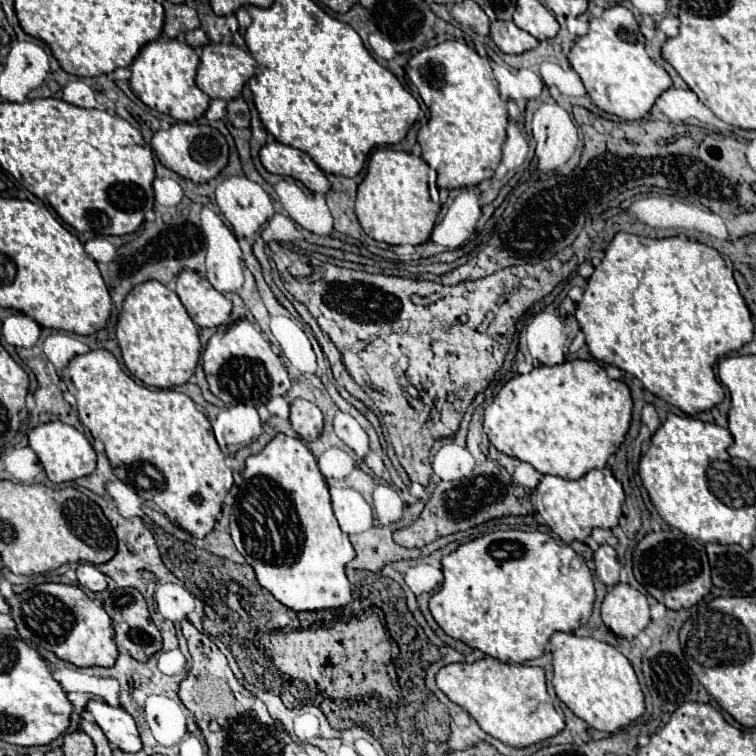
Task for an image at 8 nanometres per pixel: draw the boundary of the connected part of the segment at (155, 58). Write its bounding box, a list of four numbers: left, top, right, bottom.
[130,39,210,123]

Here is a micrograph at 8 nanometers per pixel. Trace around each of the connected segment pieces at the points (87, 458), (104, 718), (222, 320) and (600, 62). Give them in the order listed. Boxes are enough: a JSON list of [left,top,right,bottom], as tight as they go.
[[28,421,96,483],[88,701,142,753],[176,269,230,327],[568,7,672,121]]

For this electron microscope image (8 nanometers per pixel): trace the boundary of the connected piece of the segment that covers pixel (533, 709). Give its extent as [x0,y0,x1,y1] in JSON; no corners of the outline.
[436,657,566,749]

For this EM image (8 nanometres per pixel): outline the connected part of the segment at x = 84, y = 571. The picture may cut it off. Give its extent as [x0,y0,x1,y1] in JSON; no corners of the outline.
[76,563,108,593]

